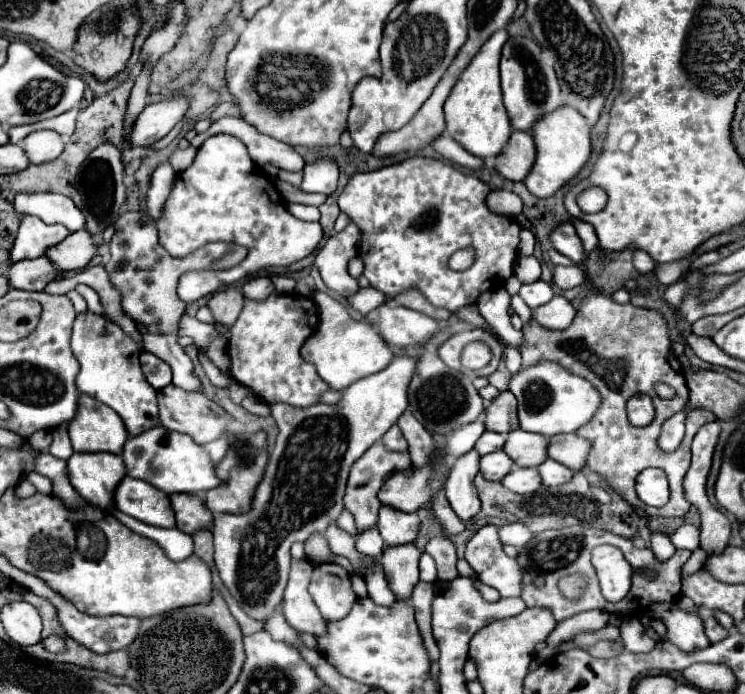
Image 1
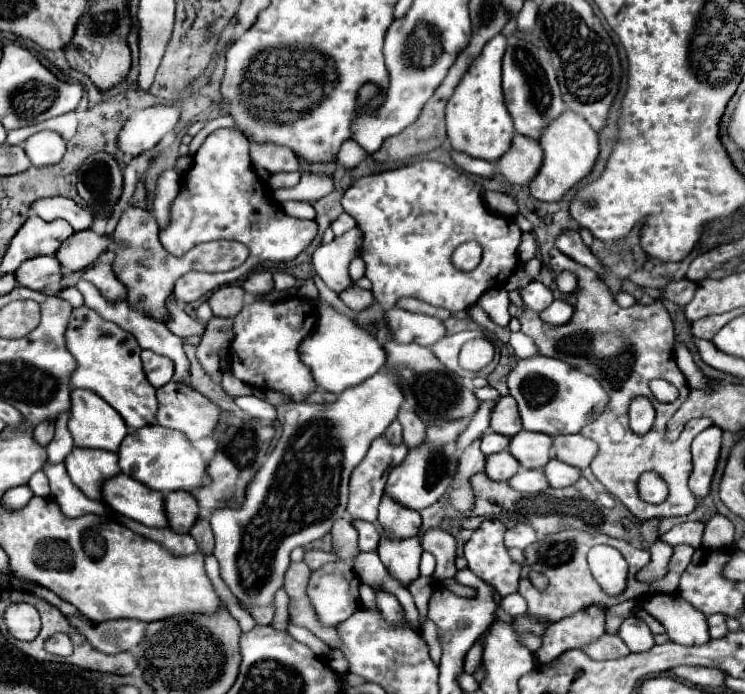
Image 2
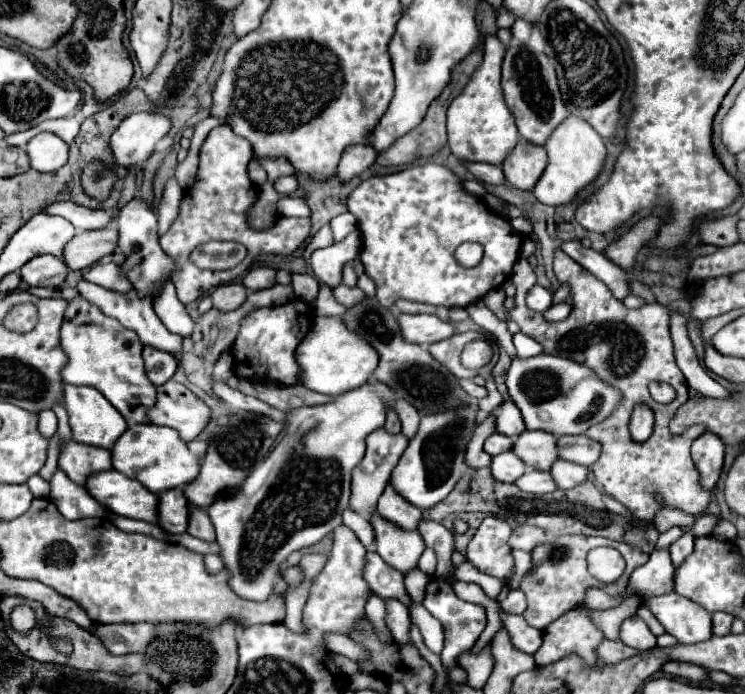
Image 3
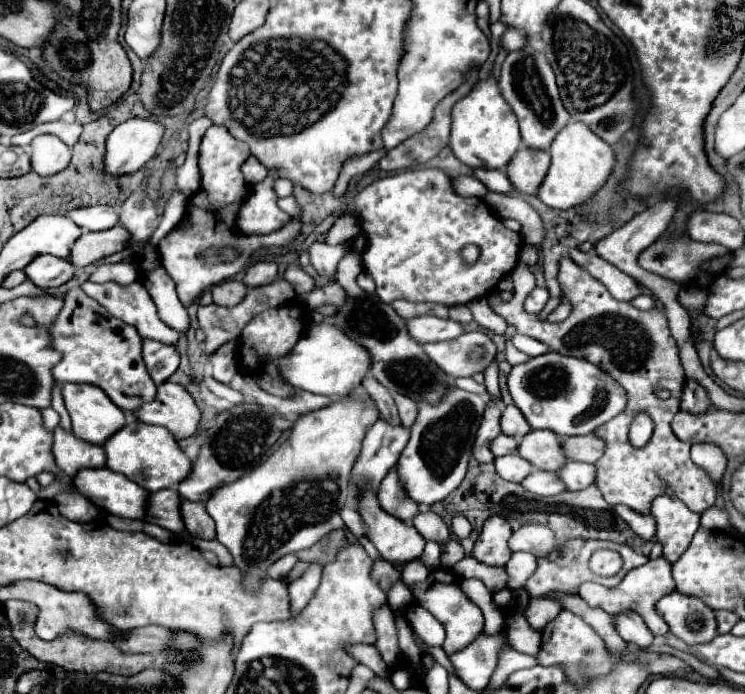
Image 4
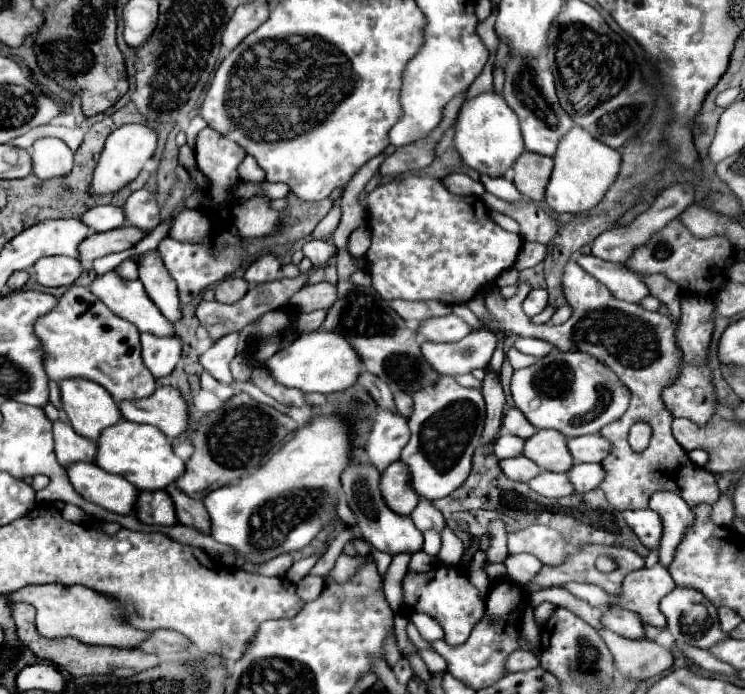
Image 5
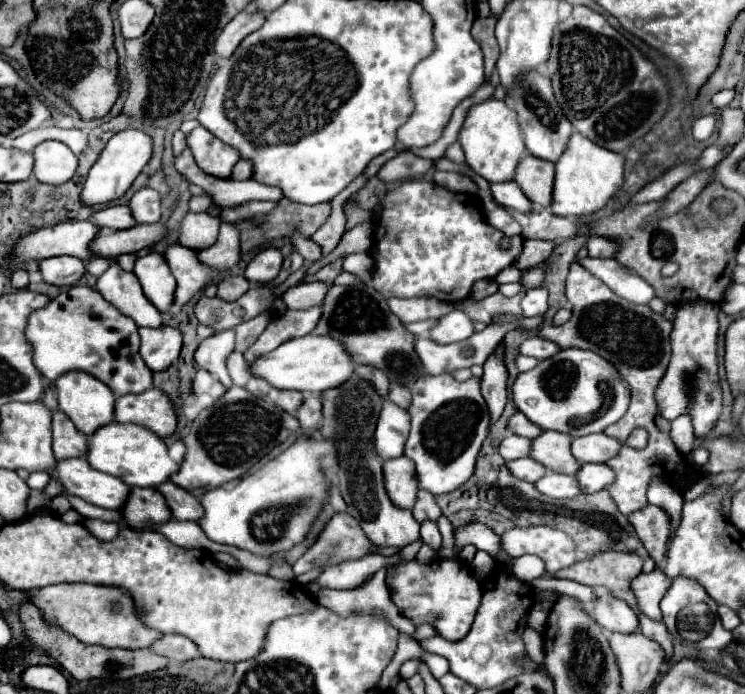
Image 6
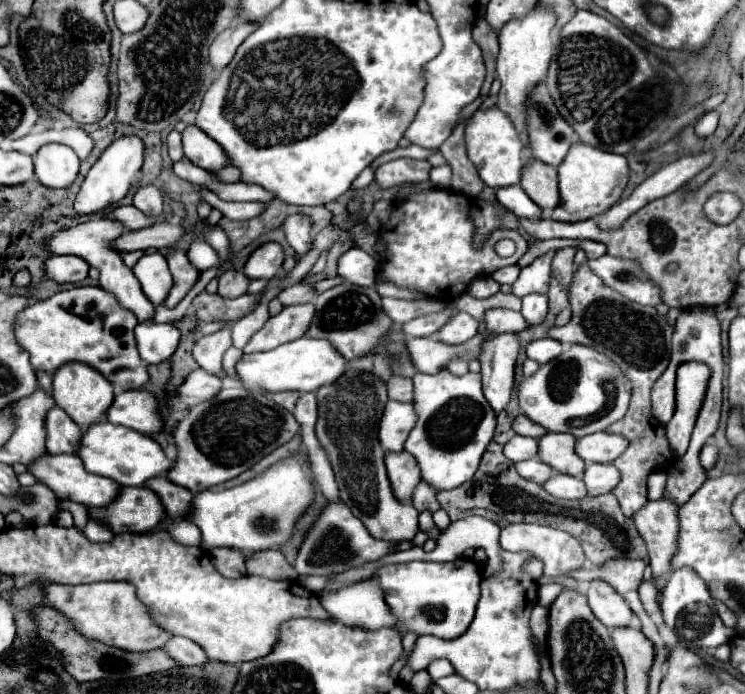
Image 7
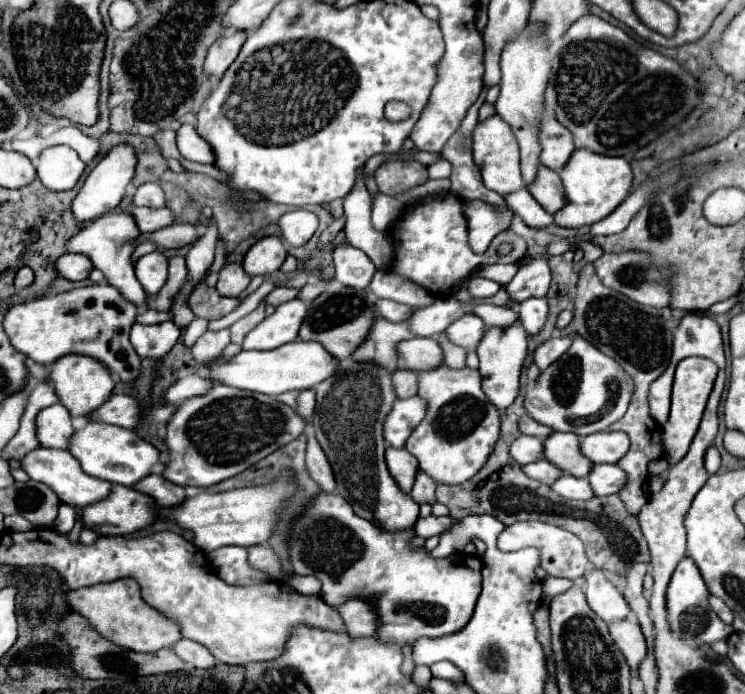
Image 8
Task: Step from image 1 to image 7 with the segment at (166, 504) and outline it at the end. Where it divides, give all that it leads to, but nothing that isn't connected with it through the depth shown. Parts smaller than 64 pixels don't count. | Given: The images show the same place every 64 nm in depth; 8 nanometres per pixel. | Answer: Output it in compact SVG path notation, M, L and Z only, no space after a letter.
M58 454L58 456L44 456L44 460L36 462L30 472L34 476L38 476L52 492L56 492L56 496L60 500L74 500L80 502L88 508L104 508L104 504L112 504L112 500L116 500L116 492L120 492L120 486L114 480L108 480L106 476L96 476L92 472L88 472L84 468L84 462L80 460L80 456L74 454Z

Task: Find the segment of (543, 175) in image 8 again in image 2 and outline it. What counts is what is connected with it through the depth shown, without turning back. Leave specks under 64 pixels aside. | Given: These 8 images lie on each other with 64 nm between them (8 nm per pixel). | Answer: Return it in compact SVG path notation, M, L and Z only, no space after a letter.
M514 134L512 146L508 152L496 162L498 172L510 184L528 184L542 164L542 148L538 140Z

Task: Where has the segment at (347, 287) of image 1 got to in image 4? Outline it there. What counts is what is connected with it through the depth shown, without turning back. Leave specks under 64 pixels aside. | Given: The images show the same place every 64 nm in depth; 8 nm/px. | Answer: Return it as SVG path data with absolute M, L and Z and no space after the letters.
M346 240L346 242L336 244L336 246L330 246L330 244L312 244L310 246L310 262L312 262L312 266L316 268L316 272L320 276L326 276L326 278L334 280L338 262L348 252L356 252L354 240Z

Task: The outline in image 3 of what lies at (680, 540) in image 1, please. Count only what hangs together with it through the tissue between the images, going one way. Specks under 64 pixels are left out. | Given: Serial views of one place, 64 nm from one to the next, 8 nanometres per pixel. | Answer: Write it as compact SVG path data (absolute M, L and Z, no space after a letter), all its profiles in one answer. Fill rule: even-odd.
M700 516L696 520L696 524L692 526L692 534L694 538L700 538L700 536L708 536L710 530L712 530L712 524L718 520L718 516ZM670 528L670 530L666 530L664 534L660 534L660 538L658 538L658 548L666 548L666 546L670 546L678 536L682 536L684 532L680 530L680 528Z

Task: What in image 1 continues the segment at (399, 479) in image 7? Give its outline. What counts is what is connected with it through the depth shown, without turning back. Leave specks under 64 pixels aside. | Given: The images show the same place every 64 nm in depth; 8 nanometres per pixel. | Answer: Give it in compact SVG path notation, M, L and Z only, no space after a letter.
M380 508L378 530L386 546L402 546L416 540L420 520L416 514L392 512L392 508Z

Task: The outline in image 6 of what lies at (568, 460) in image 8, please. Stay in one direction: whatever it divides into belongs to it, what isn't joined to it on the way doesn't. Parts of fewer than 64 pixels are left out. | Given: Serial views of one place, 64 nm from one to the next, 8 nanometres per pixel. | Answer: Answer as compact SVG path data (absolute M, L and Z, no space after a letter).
M544 430L540 436L532 440L530 458L540 462L546 470L560 474L576 474L576 468L580 464L570 452L570 440L572 438L564 436L562 432Z

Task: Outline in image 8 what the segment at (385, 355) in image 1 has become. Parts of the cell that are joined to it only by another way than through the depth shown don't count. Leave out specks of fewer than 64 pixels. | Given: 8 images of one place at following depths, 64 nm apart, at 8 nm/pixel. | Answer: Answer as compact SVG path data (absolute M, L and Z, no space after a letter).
M296 340L296 342L288 342L280 348L268 350L268 352L258 352L258 350L246 352L246 350L242 350L232 360L220 358L216 364L204 366L200 370L204 374L208 374L210 378L222 382L222 384L252 390L252 392L260 392L260 394L268 394L268 396L278 396L278 394L290 392L290 390L302 392L302 390L314 388L322 380L336 374L338 360L318 342Z

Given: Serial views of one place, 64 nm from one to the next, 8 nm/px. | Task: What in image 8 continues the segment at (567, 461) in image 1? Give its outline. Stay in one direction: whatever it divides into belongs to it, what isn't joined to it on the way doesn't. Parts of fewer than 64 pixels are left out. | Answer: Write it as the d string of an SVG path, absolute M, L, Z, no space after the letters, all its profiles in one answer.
M596 432L592 436L584 436L580 442L582 454L592 464L616 464L630 448L630 440L624 432Z

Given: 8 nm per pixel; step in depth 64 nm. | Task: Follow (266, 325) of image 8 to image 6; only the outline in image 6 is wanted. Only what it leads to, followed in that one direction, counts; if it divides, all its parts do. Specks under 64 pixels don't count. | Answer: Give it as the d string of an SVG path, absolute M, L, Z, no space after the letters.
M310 308L304 312L286 310L282 316L278 316L272 324L266 326L266 330L260 334L260 338L248 348L246 358L254 362L258 356L276 350L280 344L284 344L292 338L310 334L316 328L320 316L322 316L322 308Z

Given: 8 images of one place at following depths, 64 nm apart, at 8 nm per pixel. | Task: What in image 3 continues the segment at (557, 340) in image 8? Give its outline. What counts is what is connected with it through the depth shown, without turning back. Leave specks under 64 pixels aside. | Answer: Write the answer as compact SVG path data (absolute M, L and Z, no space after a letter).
M520 332L514 334L514 346L516 346L518 358L530 358L530 356L536 356L542 352L542 346L534 338L520 334Z

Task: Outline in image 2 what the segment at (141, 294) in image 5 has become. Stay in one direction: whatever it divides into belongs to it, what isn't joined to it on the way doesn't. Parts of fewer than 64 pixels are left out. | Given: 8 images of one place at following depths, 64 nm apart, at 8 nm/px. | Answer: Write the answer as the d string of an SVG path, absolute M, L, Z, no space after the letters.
M78 282L76 288L82 292L82 296L84 296L88 308L92 308L94 312L98 312L104 320L116 322L116 324L122 326L124 330L132 332L132 334L136 336L140 348L152 350L152 352L156 352L156 354L160 354L160 356L168 356L168 358L174 362L174 380L180 382L180 384L190 384L190 360L188 360L186 354L184 354L184 348L182 348L184 340L182 340L182 338L178 338L176 334L172 334L164 324L160 324L160 322L156 322L156 320L148 320L148 316L144 316L144 314L140 314L140 312L128 308L126 300L124 300L124 302L118 302L118 304L110 304L108 300L104 300L104 296L98 292L98 288L92 286L90 282Z

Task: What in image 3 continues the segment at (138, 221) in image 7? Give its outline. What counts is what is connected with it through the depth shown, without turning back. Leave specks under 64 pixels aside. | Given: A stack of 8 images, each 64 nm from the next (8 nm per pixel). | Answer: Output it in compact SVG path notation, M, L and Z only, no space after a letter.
M52 202L42 208L44 214L48 216L62 216L68 222L74 224L78 232L82 230L98 230L104 228L110 222L110 214L104 210L90 210L84 206L78 206L74 202Z

